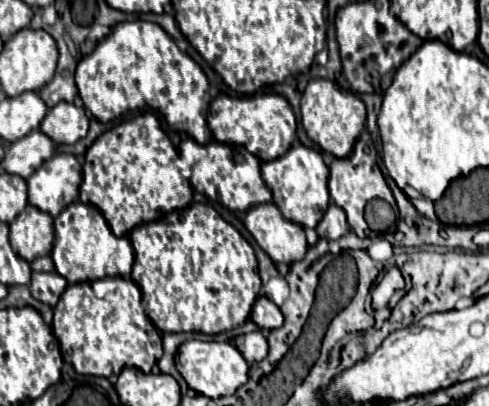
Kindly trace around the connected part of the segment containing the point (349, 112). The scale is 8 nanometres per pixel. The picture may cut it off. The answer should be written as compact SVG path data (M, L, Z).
M311 79L301 97L301 123L307 135L327 153L345 157L351 153L359 133L365 127L365 103L351 91L341 89L329 79Z

